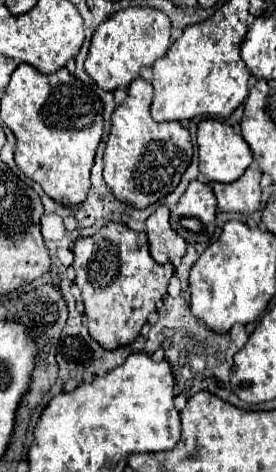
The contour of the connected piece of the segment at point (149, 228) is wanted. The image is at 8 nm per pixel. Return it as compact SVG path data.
M160 205L148 219L146 219L146 235L148 235L148 249L154 261L166 263L184 257L186 241L170 227L168 223L170 211L166 205Z

